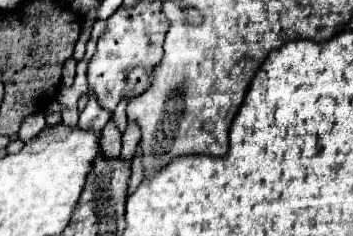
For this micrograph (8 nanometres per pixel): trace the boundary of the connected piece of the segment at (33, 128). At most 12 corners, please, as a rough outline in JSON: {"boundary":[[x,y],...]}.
{"boundary":[[43,114],[27,116],[21,124],[23,142],[37,136],[47,124]]}

